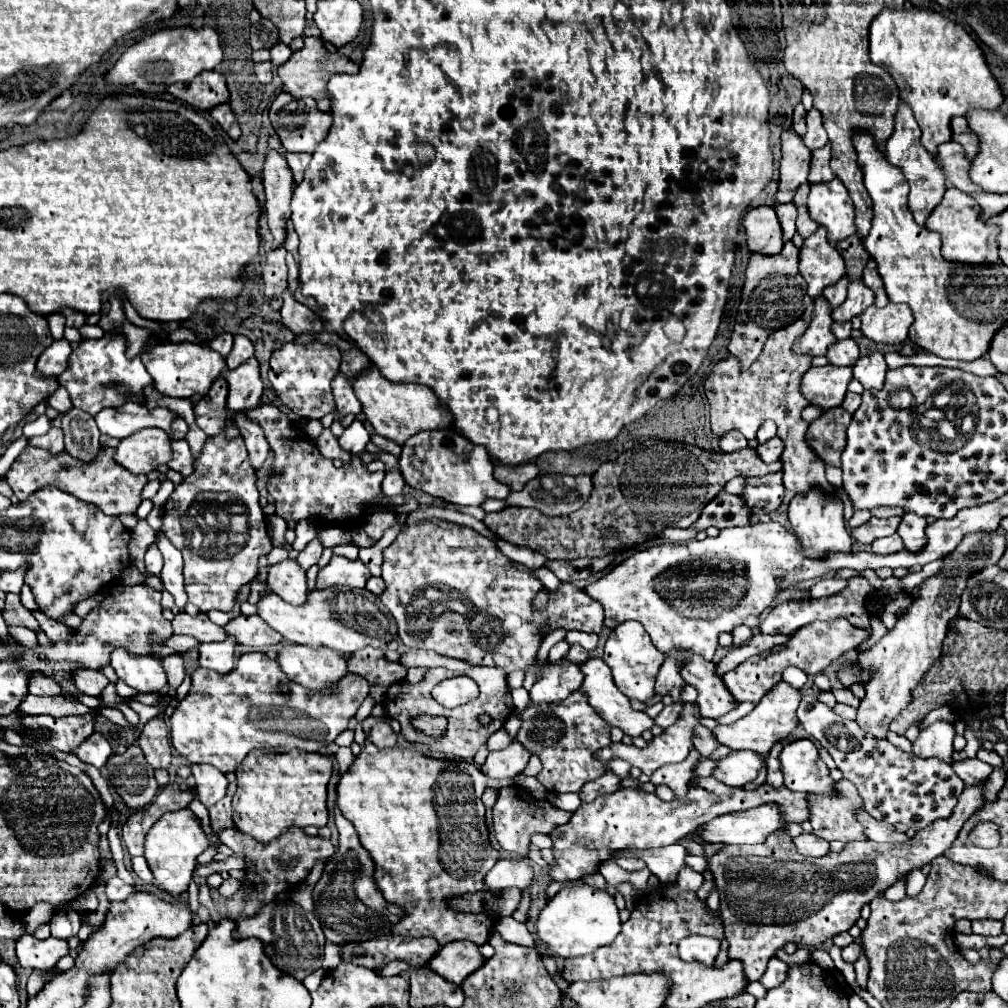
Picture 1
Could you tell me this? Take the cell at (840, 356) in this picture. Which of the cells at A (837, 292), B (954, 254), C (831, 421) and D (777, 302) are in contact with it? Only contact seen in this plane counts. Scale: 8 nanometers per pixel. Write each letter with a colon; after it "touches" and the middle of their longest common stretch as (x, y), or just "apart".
A: apart
B: apart
C: apart
D: apart

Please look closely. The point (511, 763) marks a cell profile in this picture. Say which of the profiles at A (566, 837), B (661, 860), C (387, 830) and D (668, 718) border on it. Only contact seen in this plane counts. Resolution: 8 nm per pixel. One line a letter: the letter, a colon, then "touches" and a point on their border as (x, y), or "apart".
A: apart
B: apart
C: touches (484, 773)
D: apart

